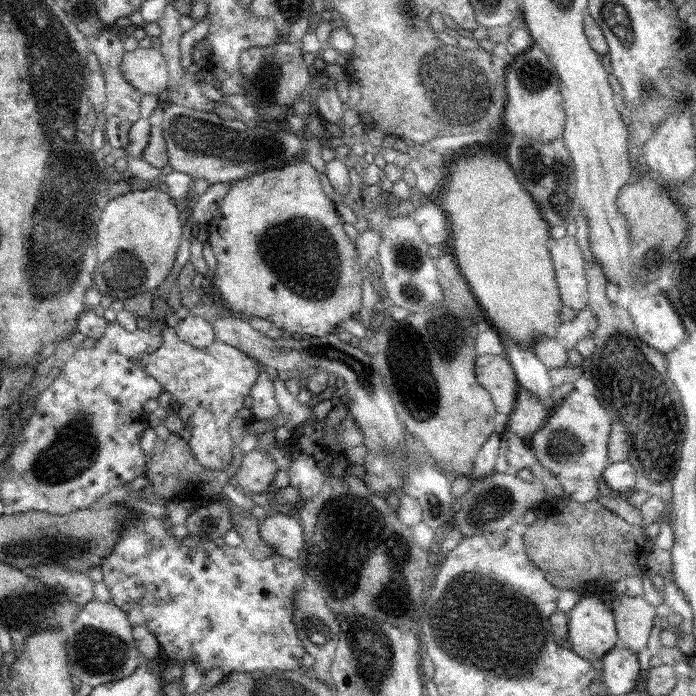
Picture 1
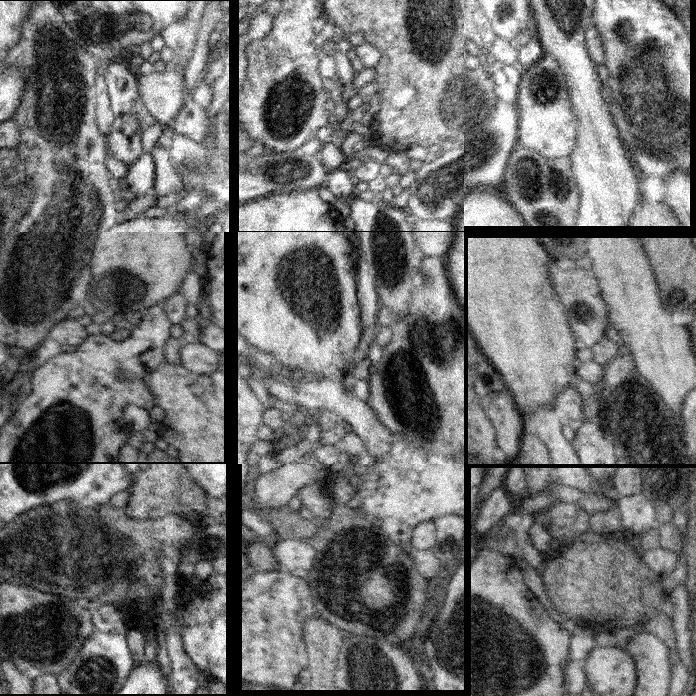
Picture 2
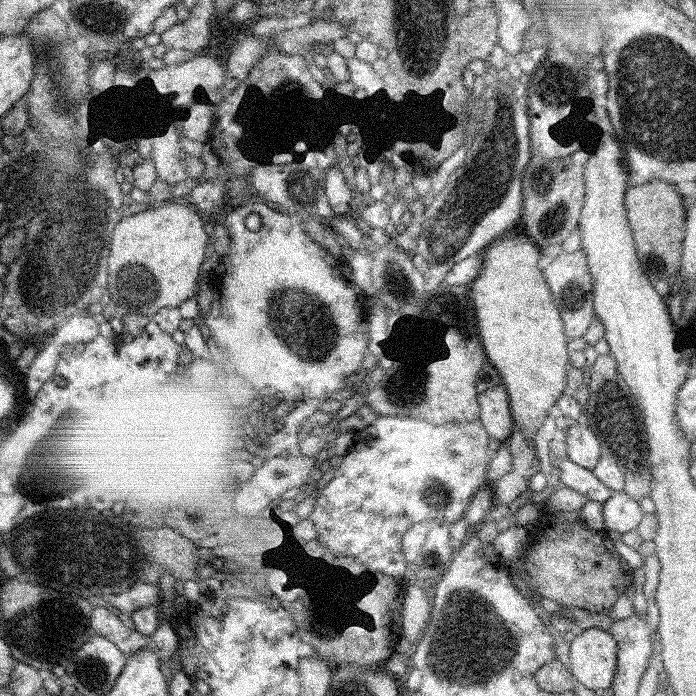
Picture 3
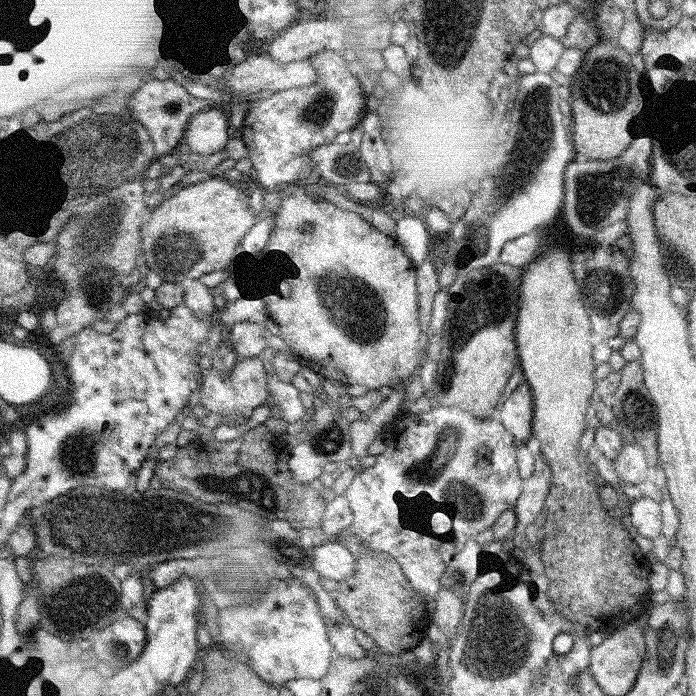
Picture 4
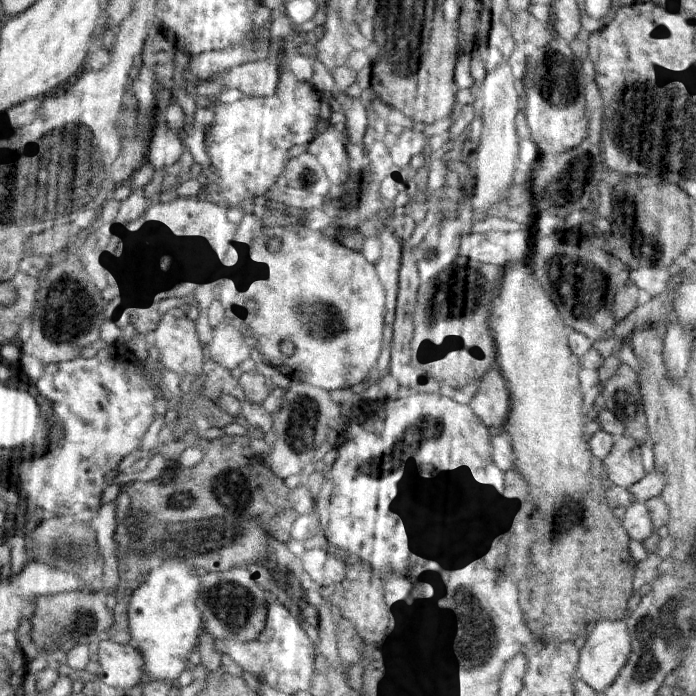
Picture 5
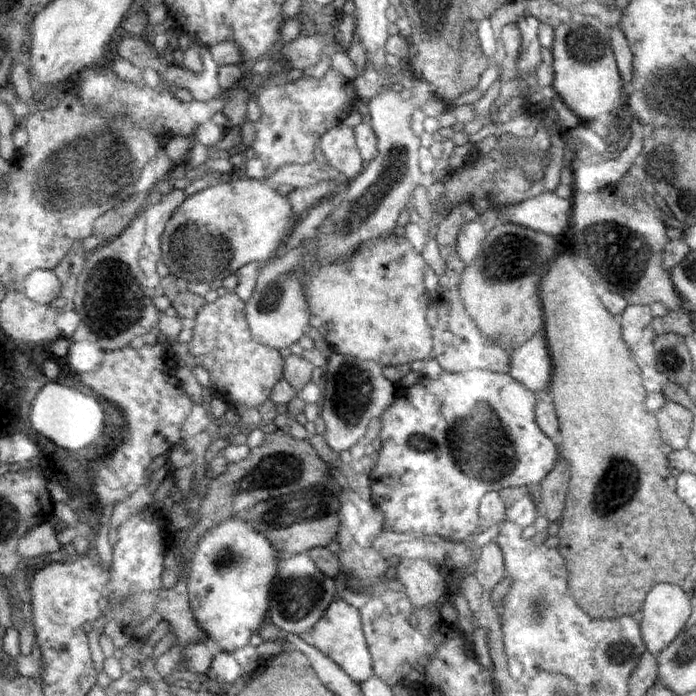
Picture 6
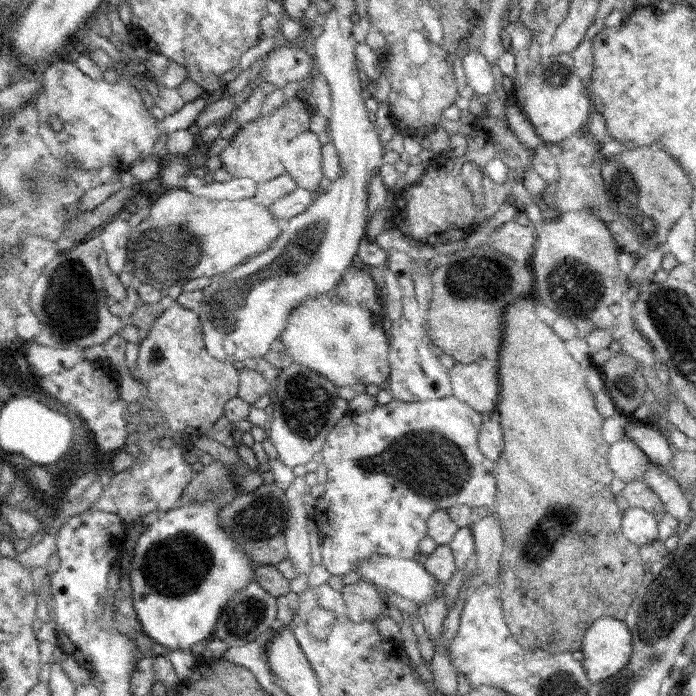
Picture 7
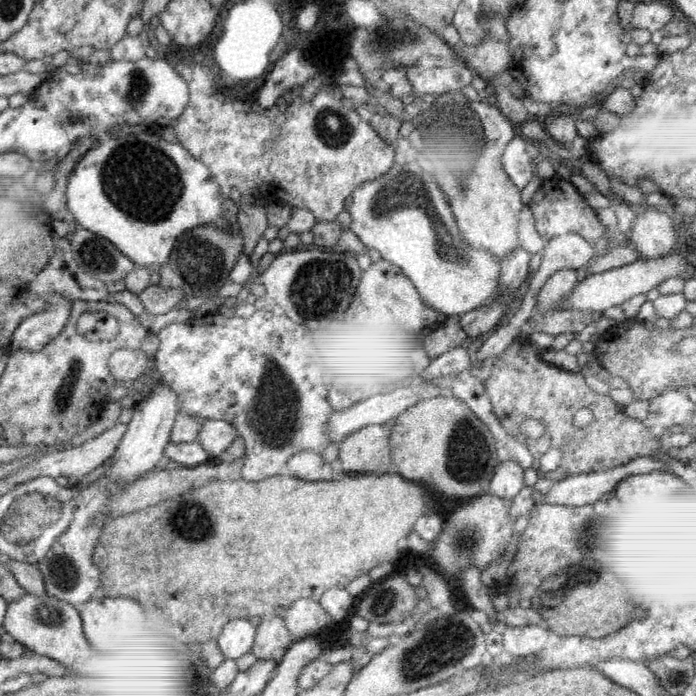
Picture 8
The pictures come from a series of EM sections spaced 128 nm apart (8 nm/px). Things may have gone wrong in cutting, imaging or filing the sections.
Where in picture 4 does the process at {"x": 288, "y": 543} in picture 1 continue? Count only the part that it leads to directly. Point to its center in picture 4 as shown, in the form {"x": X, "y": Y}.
{"x": 332, "y": 560}

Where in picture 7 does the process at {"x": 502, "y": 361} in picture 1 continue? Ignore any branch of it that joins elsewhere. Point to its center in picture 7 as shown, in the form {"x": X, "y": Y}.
{"x": 476, "y": 383}

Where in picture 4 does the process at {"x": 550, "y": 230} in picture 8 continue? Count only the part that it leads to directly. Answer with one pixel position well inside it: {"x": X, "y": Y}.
{"x": 282, "y": 131}

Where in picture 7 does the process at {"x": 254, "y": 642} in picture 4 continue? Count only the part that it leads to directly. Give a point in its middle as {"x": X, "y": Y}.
{"x": 292, "y": 671}

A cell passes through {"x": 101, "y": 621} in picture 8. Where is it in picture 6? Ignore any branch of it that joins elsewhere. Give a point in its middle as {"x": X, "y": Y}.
{"x": 667, "y": 610}

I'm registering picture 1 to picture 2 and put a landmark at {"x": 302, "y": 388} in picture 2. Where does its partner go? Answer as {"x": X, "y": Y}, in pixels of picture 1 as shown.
{"x": 291, "y": 353}

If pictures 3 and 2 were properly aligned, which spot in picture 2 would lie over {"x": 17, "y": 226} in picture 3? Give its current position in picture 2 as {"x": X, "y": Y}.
{"x": 0, "y": 239}

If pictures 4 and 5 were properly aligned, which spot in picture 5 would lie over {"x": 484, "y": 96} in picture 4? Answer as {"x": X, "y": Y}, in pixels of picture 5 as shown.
{"x": 445, "y": 105}

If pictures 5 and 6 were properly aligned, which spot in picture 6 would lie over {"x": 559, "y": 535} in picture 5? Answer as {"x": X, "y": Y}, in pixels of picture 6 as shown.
{"x": 612, "y": 503}

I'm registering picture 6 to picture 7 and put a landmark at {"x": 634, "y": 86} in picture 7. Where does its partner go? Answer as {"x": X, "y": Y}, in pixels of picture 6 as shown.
{"x": 665, "y": 50}

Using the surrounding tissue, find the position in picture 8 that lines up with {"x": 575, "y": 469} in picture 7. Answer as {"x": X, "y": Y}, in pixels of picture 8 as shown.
{"x": 285, "y": 563}

